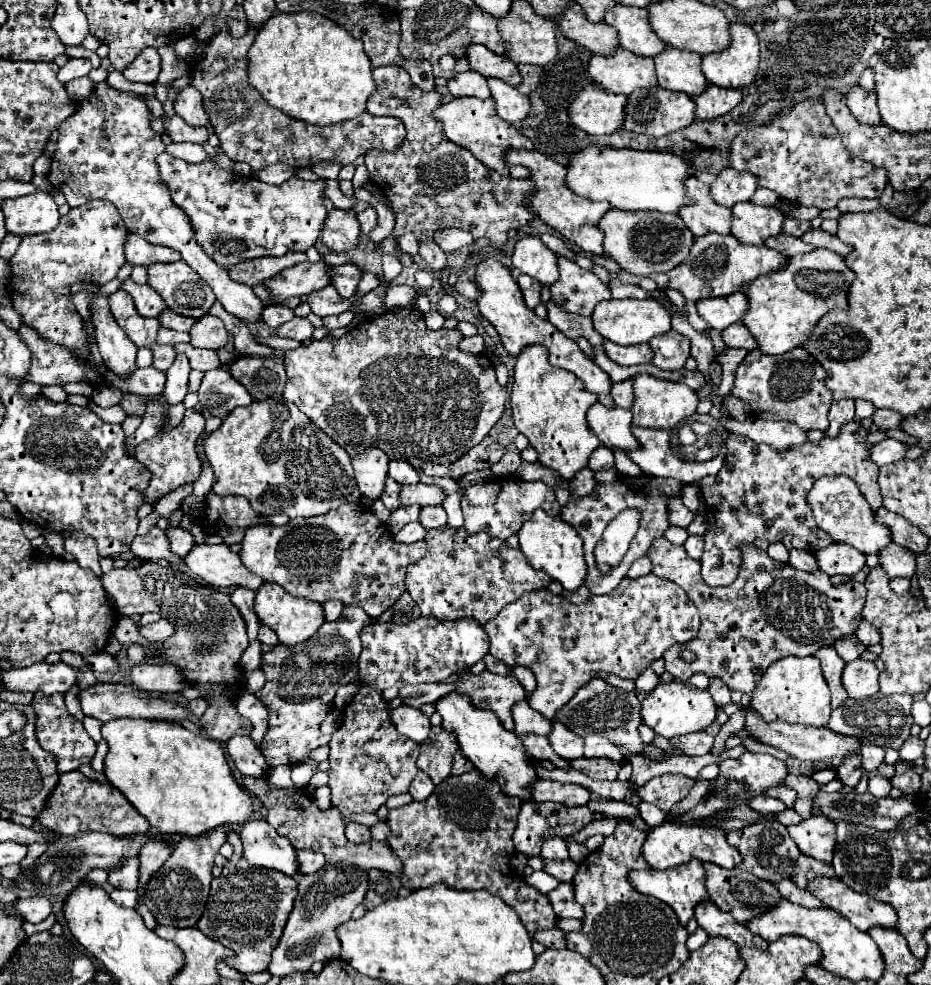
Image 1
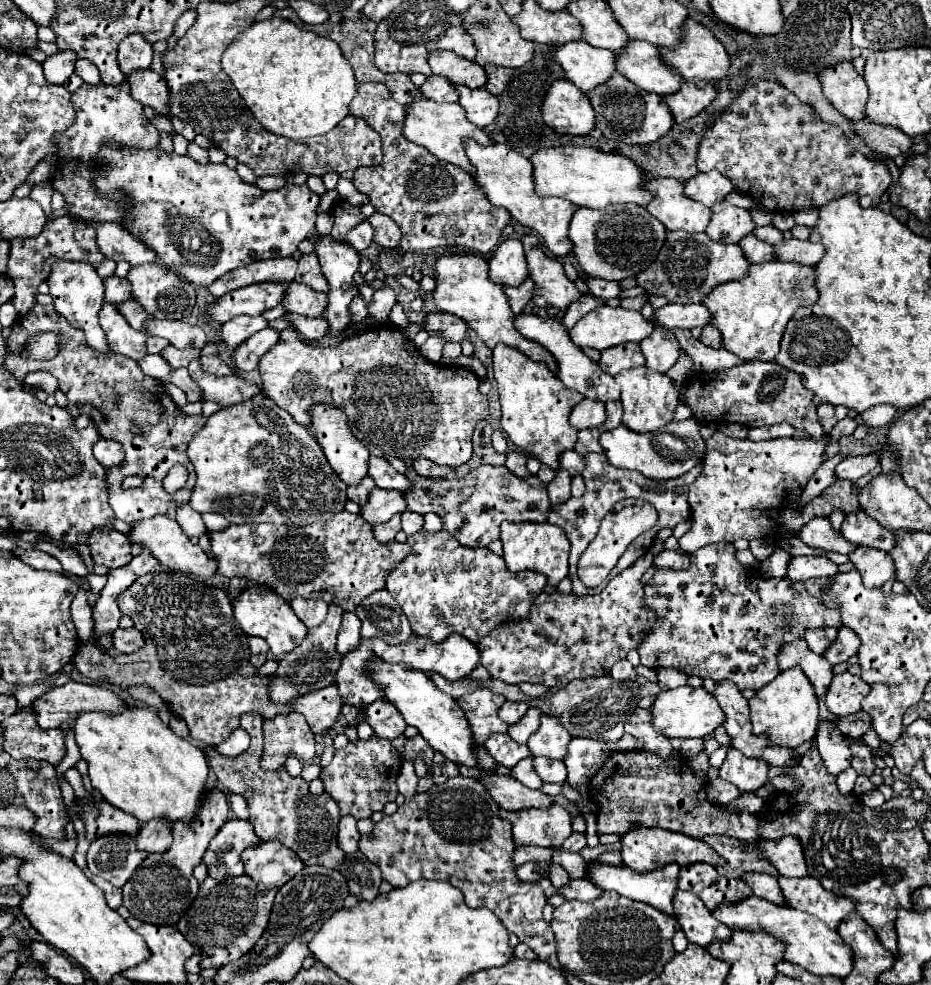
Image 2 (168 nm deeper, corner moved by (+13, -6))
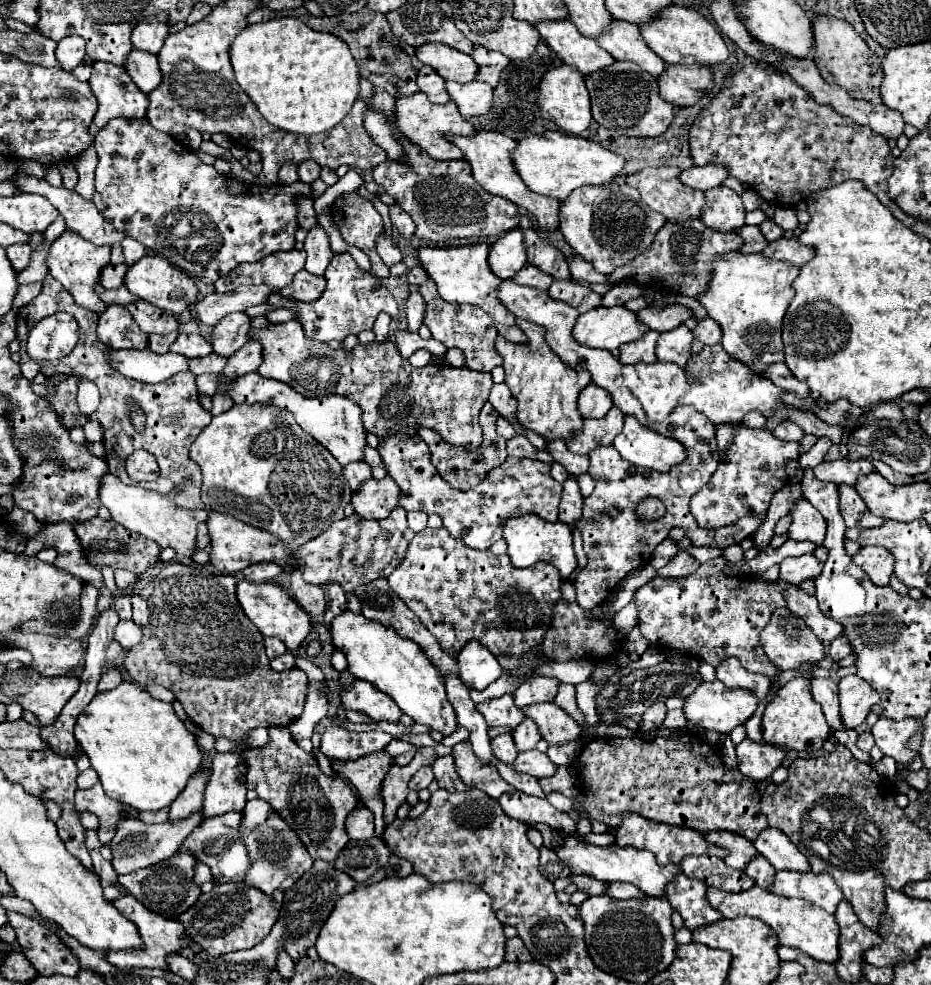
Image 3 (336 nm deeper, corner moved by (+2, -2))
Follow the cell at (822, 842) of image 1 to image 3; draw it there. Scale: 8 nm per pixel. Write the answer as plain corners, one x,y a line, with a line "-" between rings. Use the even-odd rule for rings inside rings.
766,828
762,834
752,842
758,854
762,854
776,870
794,870
794,872
808,872
810,864
806,856
796,850
790,838
778,828

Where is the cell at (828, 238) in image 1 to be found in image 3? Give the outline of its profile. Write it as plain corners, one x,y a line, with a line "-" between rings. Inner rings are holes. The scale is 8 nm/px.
780,238
776,242
770,242
764,250
762,250
762,256
766,258
772,258
772,260
786,260
786,262
792,262
794,266
802,266
806,264
812,256
814,256
814,250
810,250
810,246
802,246
796,238

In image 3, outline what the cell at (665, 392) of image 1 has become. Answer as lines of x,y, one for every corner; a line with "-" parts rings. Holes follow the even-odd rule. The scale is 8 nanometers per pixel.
666,362
632,364
632,366
624,364
622,374
624,374
626,386
642,404
646,416
654,422
666,420
670,410
674,410
678,406
678,398
686,392
686,374
684,374
684,368
680,368
678,364
666,364

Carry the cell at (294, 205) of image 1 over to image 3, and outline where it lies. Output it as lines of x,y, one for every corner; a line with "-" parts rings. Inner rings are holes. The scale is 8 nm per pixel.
114,118
104,126
94,140
98,152
96,192
92,202
104,218
126,236
138,240
152,252
164,256
184,274
204,284
214,284
242,262
258,262
278,250
294,248
294,232
298,228
296,194
310,196
310,184
242,184
230,176
222,176
214,166
204,164
194,150
178,144
170,134
154,130
146,118

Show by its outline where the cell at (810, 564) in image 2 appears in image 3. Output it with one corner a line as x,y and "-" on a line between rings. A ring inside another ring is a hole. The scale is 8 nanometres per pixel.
814,554
786,558
780,562
780,580
790,584
800,584
808,578
816,578
822,572
822,562

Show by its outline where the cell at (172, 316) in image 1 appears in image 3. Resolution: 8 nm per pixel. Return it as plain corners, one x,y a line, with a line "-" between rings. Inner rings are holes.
96,286
94,288
94,292
100,296
100,300
102,302
106,302
106,304
120,304
120,306
128,306
130,302
134,302
136,298
124,288
124,286
120,286
120,288
116,288
116,290
106,290
106,288
102,288
102,286

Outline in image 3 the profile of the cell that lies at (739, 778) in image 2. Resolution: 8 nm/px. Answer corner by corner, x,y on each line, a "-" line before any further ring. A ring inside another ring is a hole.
746,738
736,746
736,756
738,770
756,782
762,782
764,778
770,778
770,774
782,764
786,752
778,746
758,744

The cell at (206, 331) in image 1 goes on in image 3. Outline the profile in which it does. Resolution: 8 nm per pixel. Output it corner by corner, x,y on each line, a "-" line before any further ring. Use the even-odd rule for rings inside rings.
136,300
126,308
132,314
134,322
140,326
140,330
146,334
168,334
172,330
178,330
178,320
174,316
168,316
162,308
154,304

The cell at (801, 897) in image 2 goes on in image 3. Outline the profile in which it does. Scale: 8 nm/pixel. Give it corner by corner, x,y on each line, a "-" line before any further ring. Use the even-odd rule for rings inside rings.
778,870
772,886
768,888
776,896
794,896
804,898
826,912
834,912
838,902
842,900
842,892
838,890
834,878
830,874
812,874
812,872
790,872

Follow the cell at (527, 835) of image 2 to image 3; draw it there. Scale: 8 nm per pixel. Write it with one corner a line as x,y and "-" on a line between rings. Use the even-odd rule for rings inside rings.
514,792
514,794
502,794
498,798
498,804
514,820
544,822
564,834
576,832
576,820
572,816
556,810
554,806
550,806
550,802
544,798
534,798
534,796
522,794
522,792

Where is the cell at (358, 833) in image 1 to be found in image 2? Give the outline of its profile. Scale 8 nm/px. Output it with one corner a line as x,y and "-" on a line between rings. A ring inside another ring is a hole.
343,816
339,822
339,834
337,834
337,842
339,848
347,854
353,854
357,850
357,842
359,842
359,832
357,832
357,820
351,816

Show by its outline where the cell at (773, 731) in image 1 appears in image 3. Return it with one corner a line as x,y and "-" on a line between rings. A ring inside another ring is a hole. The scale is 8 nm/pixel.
724,658
718,666
716,666
716,678
722,680
726,686
730,688
748,688
748,690
756,690
760,700
766,698
768,690
770,690
770,678
762,676
762,674
754,674
748,672
738,658

